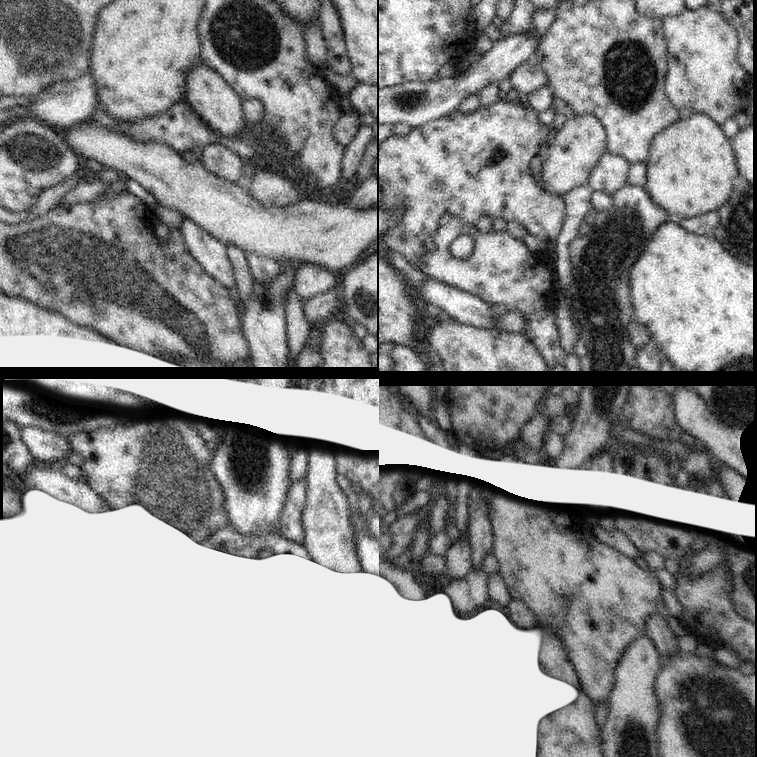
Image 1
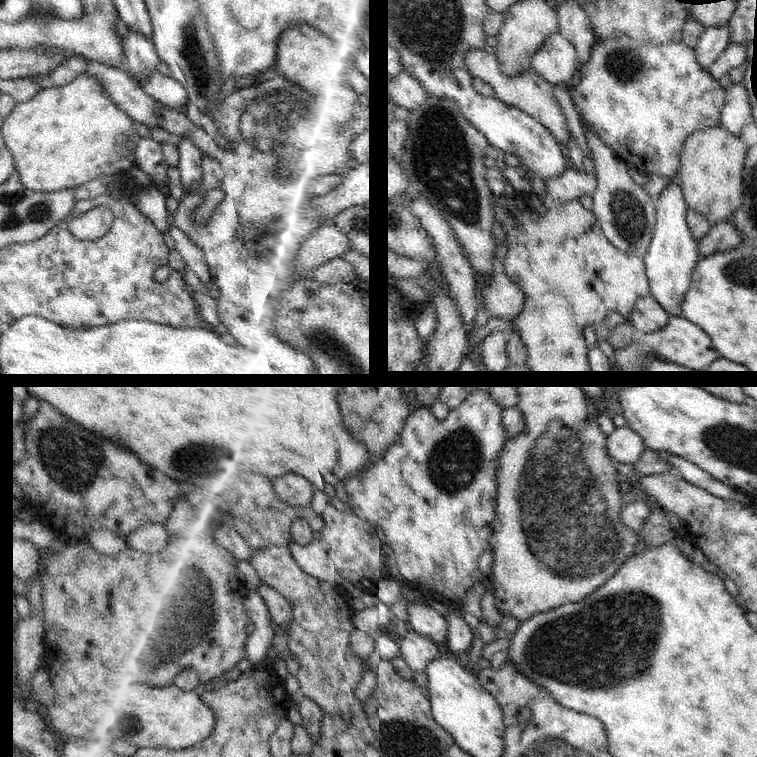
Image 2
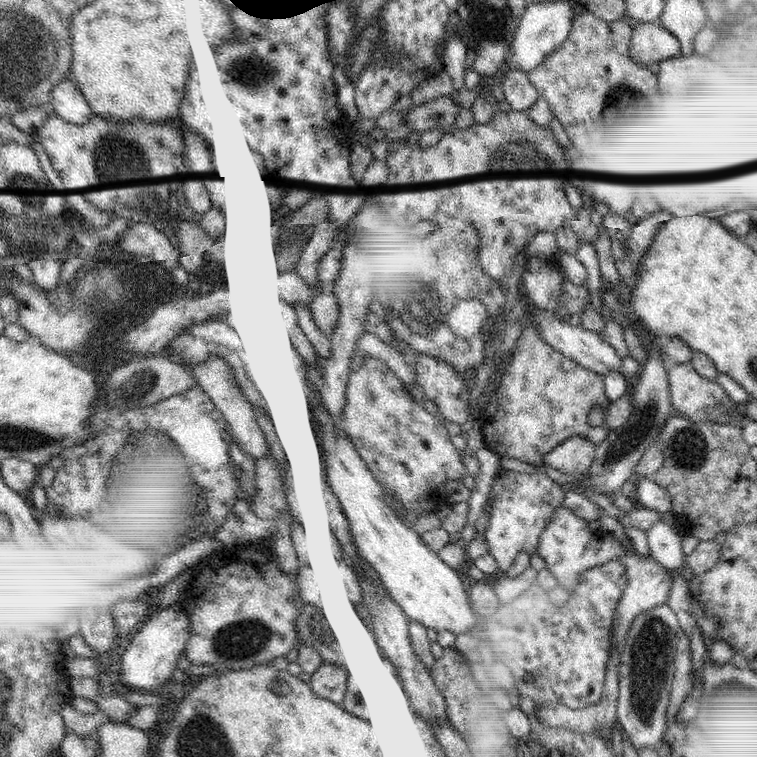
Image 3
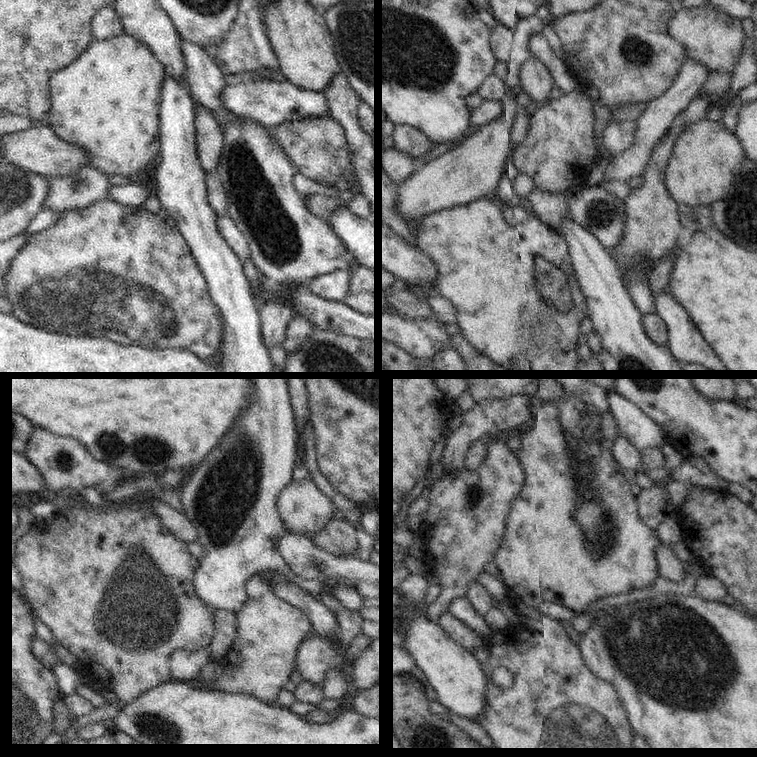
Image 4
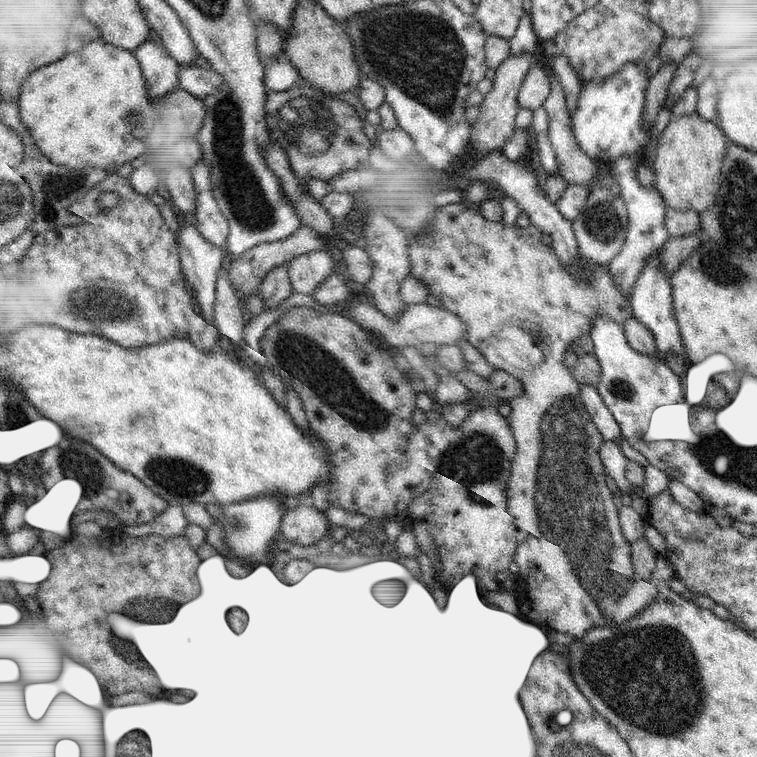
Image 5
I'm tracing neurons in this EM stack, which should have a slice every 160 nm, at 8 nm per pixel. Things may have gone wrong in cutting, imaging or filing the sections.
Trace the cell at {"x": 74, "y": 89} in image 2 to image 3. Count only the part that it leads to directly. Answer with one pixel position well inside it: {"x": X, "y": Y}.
{"x": 129, "y": 46}

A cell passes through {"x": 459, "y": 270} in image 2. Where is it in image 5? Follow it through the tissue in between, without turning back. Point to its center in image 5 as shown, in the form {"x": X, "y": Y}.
{"x": 451, "y": 391}

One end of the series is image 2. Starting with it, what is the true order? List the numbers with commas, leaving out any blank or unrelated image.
2, 5, 4, 1, 3

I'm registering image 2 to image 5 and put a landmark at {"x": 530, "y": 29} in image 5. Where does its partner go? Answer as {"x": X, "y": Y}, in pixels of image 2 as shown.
{"x": 547, "y": 3}

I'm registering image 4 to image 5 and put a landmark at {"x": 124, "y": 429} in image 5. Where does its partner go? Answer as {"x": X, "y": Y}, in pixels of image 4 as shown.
{"x": 114, "y": 410}

